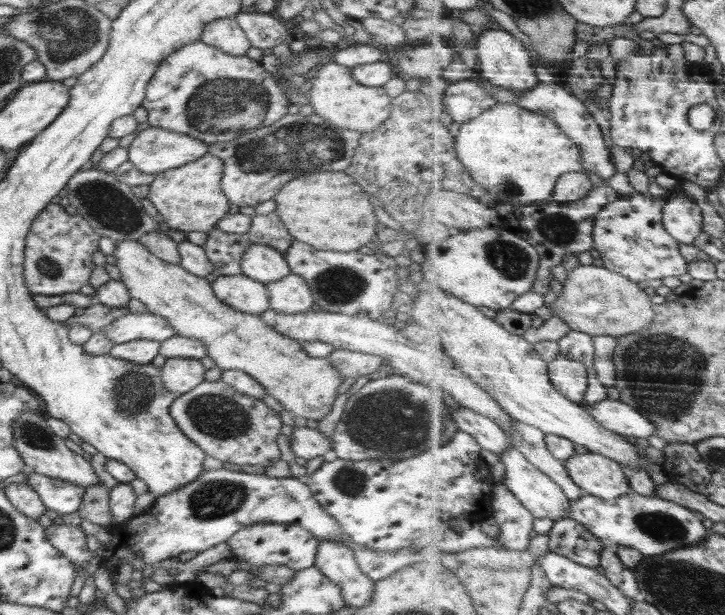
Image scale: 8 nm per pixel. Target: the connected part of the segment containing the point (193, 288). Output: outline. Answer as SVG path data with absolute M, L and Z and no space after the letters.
M137 241L116 244L117 248L112 255L116 257L116 266L120 269L120 281L128 288L131 298L136 298L144 303L148 312L168 320L168 324L176 330L178 336L200 340L206 348L207 355L214 360L219 369L240 370L252 376L257 382L264 385L266 394L273 396L294 416L319 421L332 410L332 404L338 396L338 386L343 380L341 374L333 368L334 366L328 362L327 358L308 356L299 341L276 332L276 329L264 323L259 315L240 312L228 306L220 300L220 297L216 297L216 293L206 277L196 276L179 264L170 264L160 260Z

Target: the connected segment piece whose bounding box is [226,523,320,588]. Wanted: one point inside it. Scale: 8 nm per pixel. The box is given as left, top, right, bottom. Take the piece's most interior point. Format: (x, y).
(288, 544)

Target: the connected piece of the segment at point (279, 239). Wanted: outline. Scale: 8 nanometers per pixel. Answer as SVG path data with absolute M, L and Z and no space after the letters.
M276 211L266 215L257 214L252 217L251 222L246 236L253 244L265 245L284 253L295 242Z

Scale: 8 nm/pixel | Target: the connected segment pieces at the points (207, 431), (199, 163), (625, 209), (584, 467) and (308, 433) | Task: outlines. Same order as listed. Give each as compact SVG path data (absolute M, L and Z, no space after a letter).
M222 380L212 383L202 382L192 390L175 397L174 402L170 405L169 413L186 437L198 445L208 456L218 458L223 463L231 462L240 467L252 464L252 466L263 466L266 469L268 466L272 466L276 460L280 460L280 449L278 449L276 440L280 436L282 422L278 411L269 408L262 399L236 391L234 387Z
M208 154L195 162L156 174L155 180L149 184L147 198L164 217L163 225L166 228L187 234L193 231L207 234L216 227L223 216L226 216L230 208L229 200L222 191L222 178L222 160Z
M677 192L670 193L666 197L654 197L650 196L648 193L637 193L632 194L630 196L622 196L622 198L618 199L616 202L612 202L612 204L604 207L604 210L596 217L596 224L594 224L595 230L595 248L601 253L603 258L604 266L606 268L612 269L614 272L619 272L624 276L636 281L637 283L641 283L646 285L651 280L670 278L670 276L684 276L684 274L689 273L689 268L691 267L690 262L684 253L680 251L681 243L680 240L677 240L670 232L668 232L666 225L664 224L664 210L666 209L666 204L668 204L671 195L676 194Z
M591 451L578 453L565 464L570 476L589 494L600 496L604 500L616 500L635 492L622 463L604 454Z
M294 427L290 443L298 460L312 460L312 458L324 456L332 450L332 439L319 429L309 427Z

